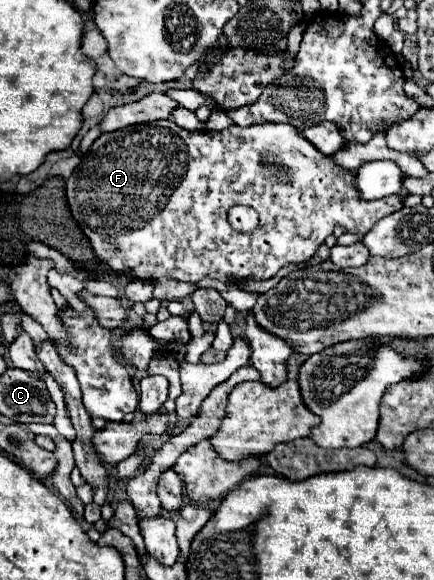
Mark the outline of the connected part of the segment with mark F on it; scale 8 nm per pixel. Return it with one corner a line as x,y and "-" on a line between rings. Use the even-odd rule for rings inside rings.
158,120
158,122
128,126
128,128
122,128
122,130
102,134
90,146
90,150
82,156
80,166
66,180
66,198
68,198
70,212
76,218
76,222
80,224
80,228
84,230
84,234
88,236
88,240
92,244
92,250
98,256
98,260
108,264
114,272
130,272
136,280
148,280
148,282
154,282
160,276
168,276
168,278
178,280
178,282
198,282
204,276
220,280
220,282
266,280
266,278
272,278
286,264
308,262
316,254
316,250
324,244
324,238
330,236
336,226
346,226
348,232
366,234
386,214
392,214
392,212
400,210
404,206
406,196
408,196
408,192
402,190
400,194
390,196
390,198
364,200
360,196
360,192
356,190
356,178
350,170
344,170
332,158
326,158
324,154
318,154
318,150
314,150
314,146
310,146
310,142
306,142
306,138
302,138
302,134
292,124
270,124
270,122
254,124
250,128
242,128
242,126
234,124
234,126
230,126
222,132
200,132
200,134
182,130
172,120
-
236,204
252,206
258,212
260,224
254,232
238,232
230,226
228,210

